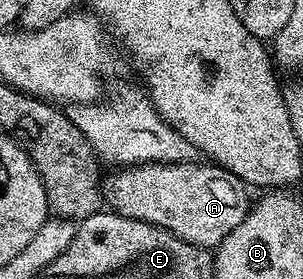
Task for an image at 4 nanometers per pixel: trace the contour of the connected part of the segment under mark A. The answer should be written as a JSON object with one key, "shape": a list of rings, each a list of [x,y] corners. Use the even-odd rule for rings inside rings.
{"shape":[[[184,162],[182,164],[133,164],[120,167],[111,177],[106,177],[102,189],[106,207],[110,211],[121,214],[125,218],[133,218],[141,222],[149,222],[153,226],[163,228],[169,234],[181,238],[198,248],[214,250],[220,242],[246,218],[249,211],[247,192],[249,186],[241,178],[237,178],[229,170],[220,168],[214,162]]]}

